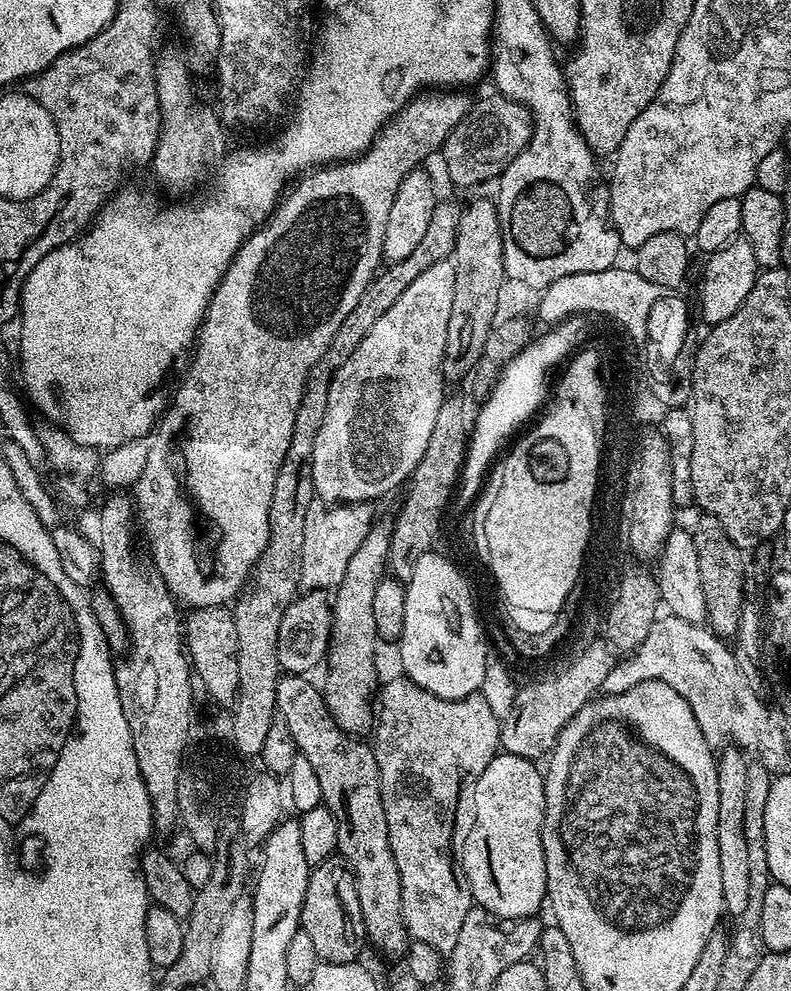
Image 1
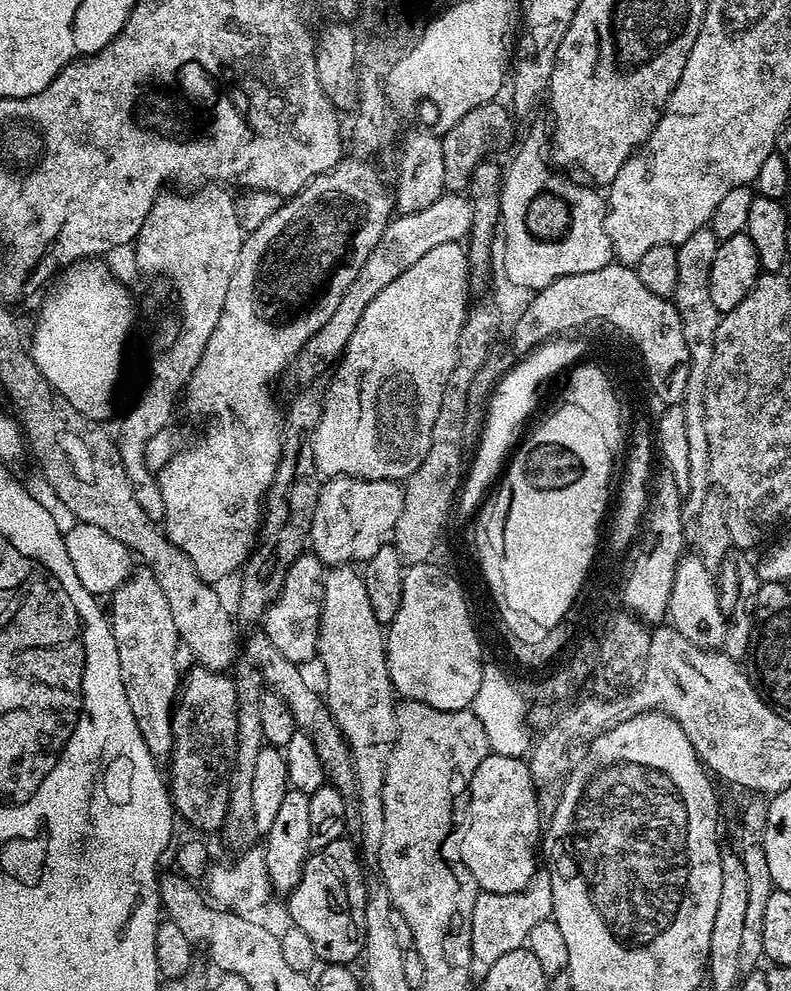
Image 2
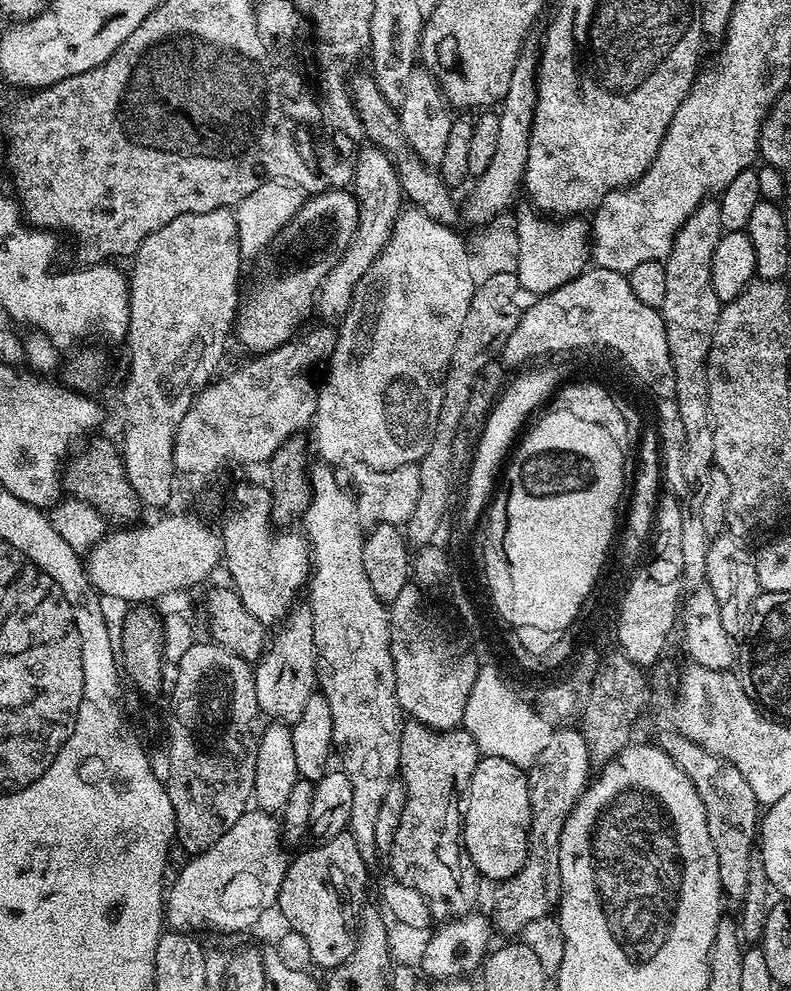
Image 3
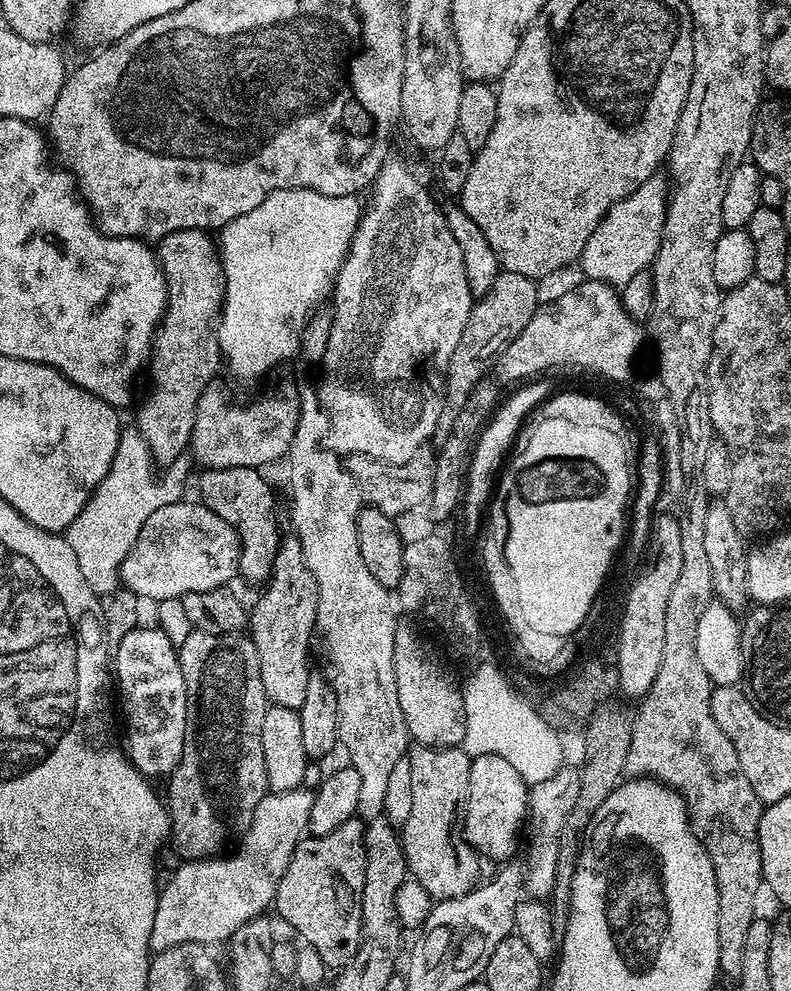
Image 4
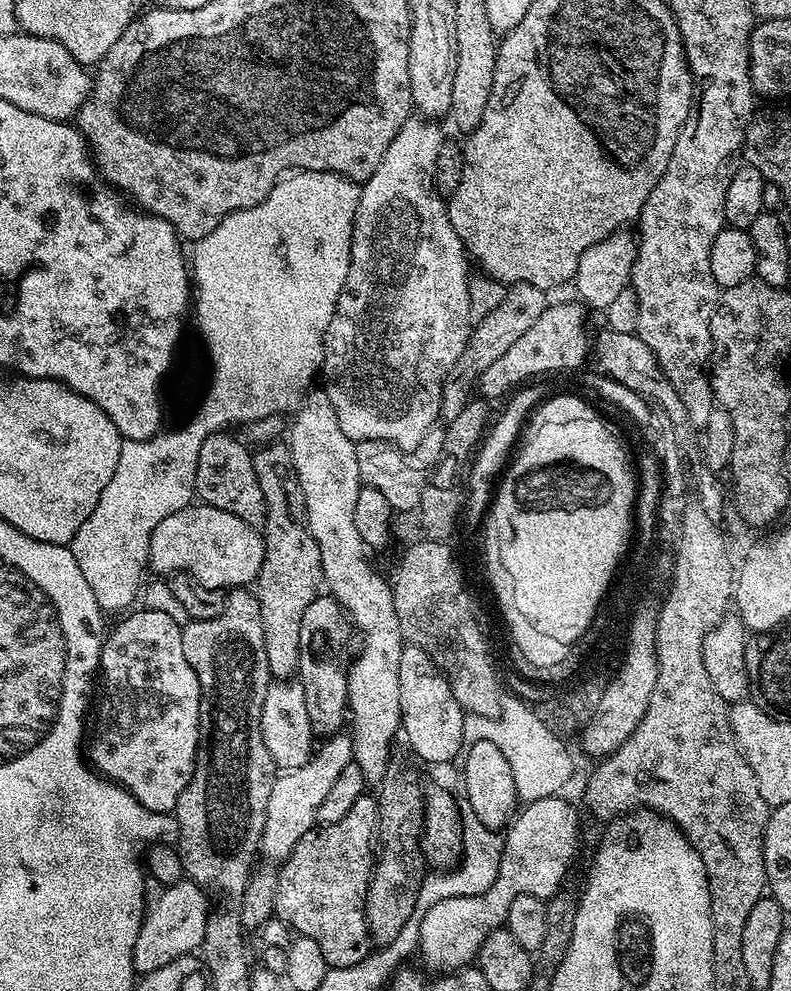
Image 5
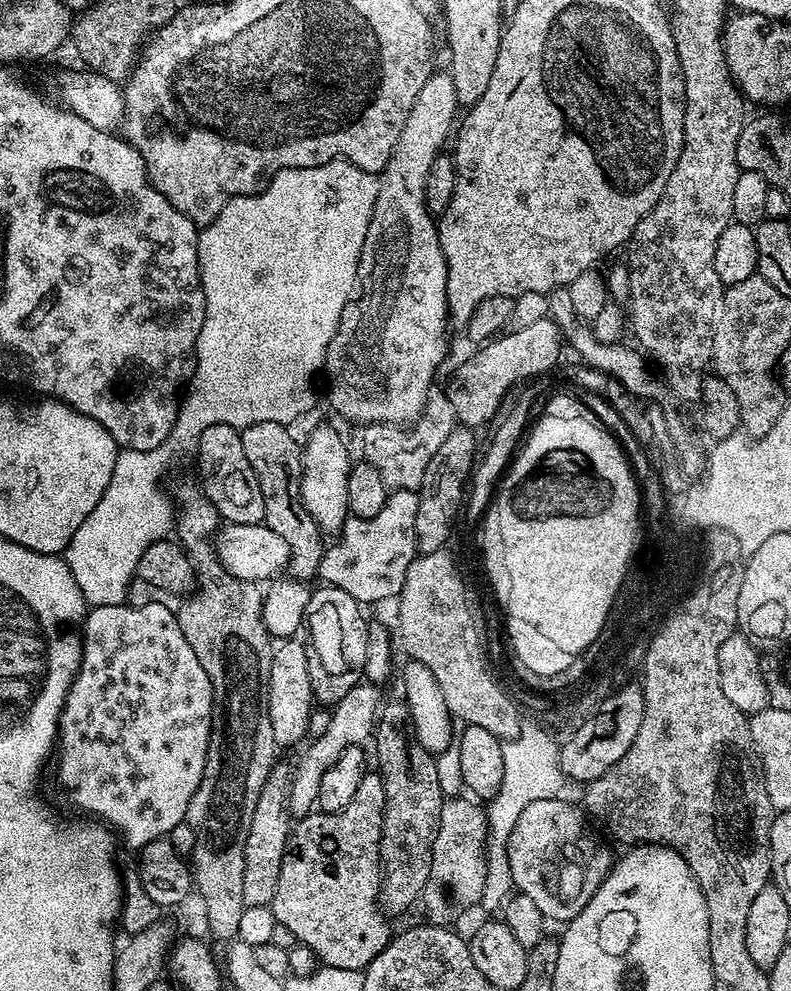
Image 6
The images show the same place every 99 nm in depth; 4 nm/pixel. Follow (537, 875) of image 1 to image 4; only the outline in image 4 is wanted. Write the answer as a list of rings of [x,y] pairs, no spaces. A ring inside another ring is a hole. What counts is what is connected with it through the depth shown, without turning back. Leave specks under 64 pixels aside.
[[[482,754],[470,766],[470,790],[464,804],[464,835],[485,861],[508,862],[516,852],[516,839],[526,824],[530,785],[498,754]]]

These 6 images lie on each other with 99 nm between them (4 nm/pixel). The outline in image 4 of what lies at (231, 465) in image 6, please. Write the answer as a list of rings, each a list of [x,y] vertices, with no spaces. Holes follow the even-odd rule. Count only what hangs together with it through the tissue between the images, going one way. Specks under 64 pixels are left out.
[[[209,468],[201,473],[199,502],[218,514],[219,518],[224,518],[240,539],[239,575],[248,580],[267,581],[272,575],[272,563],[280,548],[282,531],[280,532],[280,524],[276,521],[276,496],[272,493],[271,486],[264,481],[265,473],[259,468]]]

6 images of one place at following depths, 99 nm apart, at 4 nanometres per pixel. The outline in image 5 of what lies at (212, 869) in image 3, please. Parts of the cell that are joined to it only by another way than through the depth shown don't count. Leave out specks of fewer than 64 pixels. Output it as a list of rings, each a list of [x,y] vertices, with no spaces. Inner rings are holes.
[[[341,730],[329,736],[324,744],[313,751],[312,756],[302,766],[289,768],[277,775],[274,786],[270,790],[270,802],[266,802],[266,822],[260,839],[259,855],[268,860],[283,862],[294,850],[298,838],[312,828],[317,827],[318,806],[326,799],[326,793],[334,786],[334,781],[346,766],[353,763],[352,737],[347,731]],[[187,878],[180,880],[176,884],[169,884],[163,889],[164,892],[156,901],[147,905],[144,913],[144,921],[138,934],[138,942],[134,942],[134,966],[137,973],[153,972],[162,970],[162,966],[174,962],[174,958],[179,956],[193,955],[201,947],[206,934],[206,924],[210,915],[208,909],[209,893],[198,887],[194,881]]]

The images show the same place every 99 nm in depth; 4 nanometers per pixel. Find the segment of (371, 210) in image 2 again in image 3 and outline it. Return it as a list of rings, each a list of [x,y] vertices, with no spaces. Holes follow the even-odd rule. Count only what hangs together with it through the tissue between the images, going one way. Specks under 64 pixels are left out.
[[[351,191],[317,192],[305,199],[302,207],[291,216],[283,230],[273,238],[272,243],[263,253],[259,261],[261,262],[260,277],[248,294],[246,292],[246,297],[236,313],[234,336],[235,339],[240,339],[241,346],[248,351],[248,354],[272,352],[278,346],[288,343],[301,331],[300,323],[308,315],[313,315],[317,292],[322,286],[323,279],[339,262],[340,255],[350,244],[351,236],[355,233],[358,224],[359,206]]]

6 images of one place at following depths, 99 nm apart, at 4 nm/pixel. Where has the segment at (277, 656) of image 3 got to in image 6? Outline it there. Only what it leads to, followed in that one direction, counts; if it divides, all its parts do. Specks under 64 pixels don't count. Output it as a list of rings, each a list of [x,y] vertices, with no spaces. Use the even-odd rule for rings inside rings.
[[[262,422],[243,429],[240,437],[242,450],[246,450],[246,458],[250,458],[250,466],[262,490],[262,522],[270,530],[274,530],[275,534],[280,534],[289,544],[290,558],[287,562],[287,571],[296,578],[309,578],[308,576],[317,575],[324,557],[326,540],[300,497],[300,479],[304,473],[302,444],[299,439],[296,441],[292,437],[292,430],[287,424]]]

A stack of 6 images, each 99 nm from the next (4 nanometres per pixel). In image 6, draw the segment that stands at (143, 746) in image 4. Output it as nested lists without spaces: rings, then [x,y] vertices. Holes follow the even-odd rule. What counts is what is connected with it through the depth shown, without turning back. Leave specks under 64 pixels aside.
[[[127,602],[123,604],[115,604],[114,606],[98,606],[97,608],[89,607],[86,615],[82,621],[82,643],[84,649],[82,650],[82,658],[80,659],[80,670],[72,680],[70,690],[64,699],[64,709],[60,711],[60,726],[58,729],[58,747],[54,752],[54,764],[56,760],[56,780],[62,787],[68,791],[68,800],[76,808],[81,808],[81,813],[87,814],[92,818],[99,818],[103,823],[107,824],[109,828],[120,832],[124,835],[124,840],[129,844],[133,850],[145,848],[150,842],[167,837],[168,832],[175,830],[179,824],[185,823],[188,815],[188,807],[190,806],[190,798],[194,798],[194,790],[198,790],[198,782],[202,782],[202,770],[206,766],[206,754],[210,746],[210,734],[212,733],[212,687],[206,678],[206,670],[202,670],[202,662],[198,662],[198,658],[194,658],[194,650],[190,650],[190,642],[186,642],[186,638],[182,634],[182,630],[178,626],[178,618],[176,612],[167,609],[166,606],[160,606],[156,603],[150,603],[146,606],[131,607]]]

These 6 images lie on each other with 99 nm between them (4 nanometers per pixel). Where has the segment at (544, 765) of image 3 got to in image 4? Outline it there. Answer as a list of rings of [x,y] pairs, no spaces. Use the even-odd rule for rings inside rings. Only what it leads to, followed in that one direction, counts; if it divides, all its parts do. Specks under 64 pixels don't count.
[[[562,766],[550,778],[531,785],[528,795],[528,864],[524,874],[527,893],[535,899],[549,899],[552,894],[558,867],[558,844],[566,818],[574,808],[579,794],[579,771]]]

